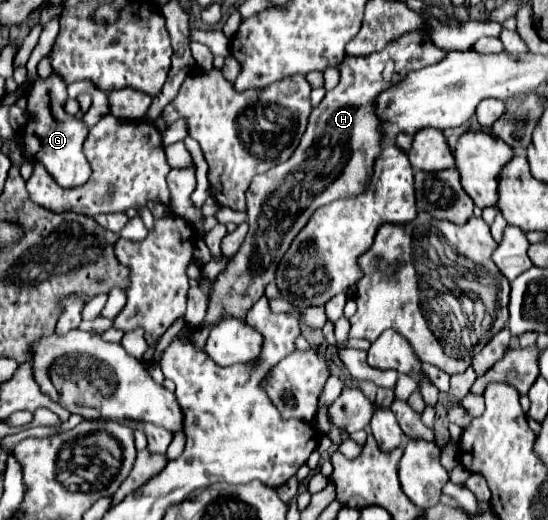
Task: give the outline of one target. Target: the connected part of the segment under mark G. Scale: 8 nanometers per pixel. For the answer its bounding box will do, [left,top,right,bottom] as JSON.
[22,72,91,188]

